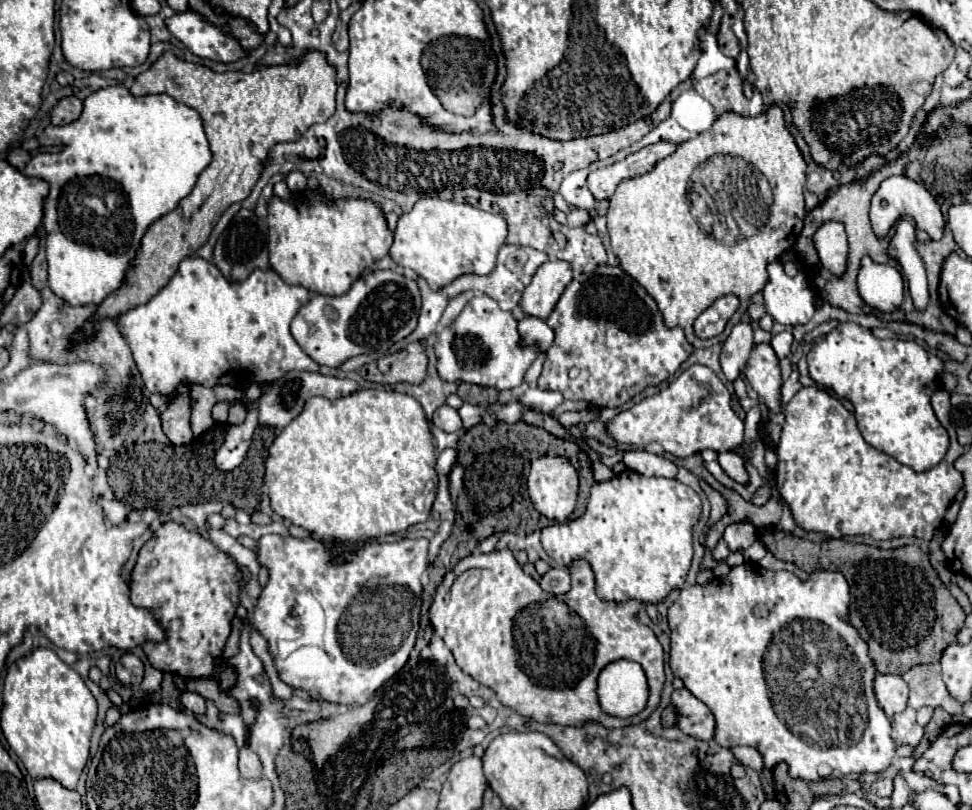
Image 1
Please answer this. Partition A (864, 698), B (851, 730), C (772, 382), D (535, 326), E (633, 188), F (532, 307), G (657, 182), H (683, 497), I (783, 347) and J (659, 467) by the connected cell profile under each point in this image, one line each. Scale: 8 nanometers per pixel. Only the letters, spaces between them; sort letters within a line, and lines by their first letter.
A B
C
D
E G
F
H
I
J

